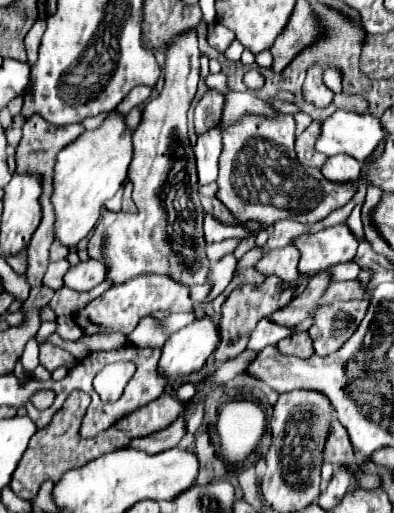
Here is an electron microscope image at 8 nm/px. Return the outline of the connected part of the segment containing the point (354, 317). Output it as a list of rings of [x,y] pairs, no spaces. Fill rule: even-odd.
[[[361,299],[361,301],[349,301],[345,311],[317,311],[315,325],[309,329],[315,353],[327,357],[339,351],[343,343],[359,327],[367,307],[369,301]]]

